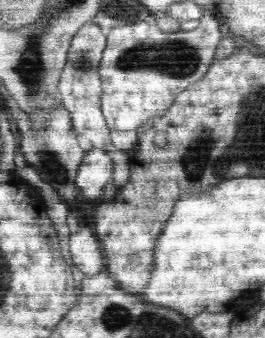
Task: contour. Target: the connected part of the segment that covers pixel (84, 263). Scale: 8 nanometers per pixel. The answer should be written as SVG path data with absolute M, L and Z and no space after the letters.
M79 225L70 242L71 259L79 271L87 277L105 272L105 259L91 226Z

